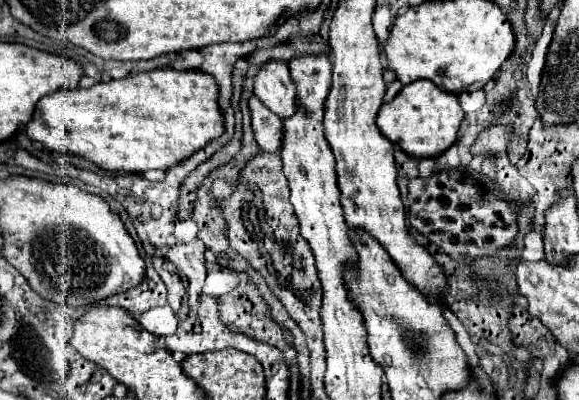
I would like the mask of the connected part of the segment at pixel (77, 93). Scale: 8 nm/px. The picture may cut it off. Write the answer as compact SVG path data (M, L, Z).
M155 69L149 73L135 73L125 79L95 83L89 89L67 89L45 95L25 127L29 139L43 143L51 151L69 151L107 171L143 173L149 169L169 169L179 161L189 159L195 151L203 149L209 141L225 131L223 111L219 107L217 81L193 69Z

